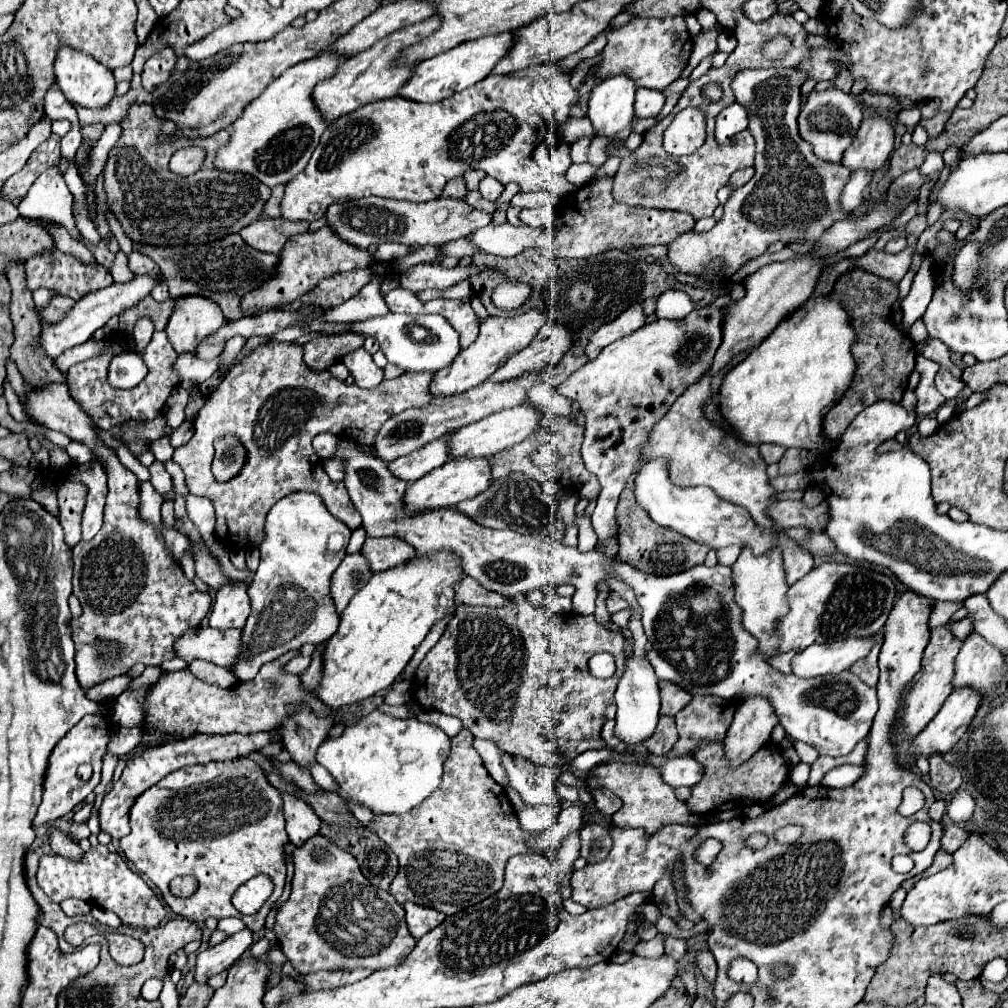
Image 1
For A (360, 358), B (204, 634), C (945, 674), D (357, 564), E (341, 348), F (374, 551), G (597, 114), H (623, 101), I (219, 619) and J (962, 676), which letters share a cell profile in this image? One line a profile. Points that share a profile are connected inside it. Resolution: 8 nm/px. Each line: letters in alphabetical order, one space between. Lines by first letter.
A
B
C
D
E
F
G H
I
J

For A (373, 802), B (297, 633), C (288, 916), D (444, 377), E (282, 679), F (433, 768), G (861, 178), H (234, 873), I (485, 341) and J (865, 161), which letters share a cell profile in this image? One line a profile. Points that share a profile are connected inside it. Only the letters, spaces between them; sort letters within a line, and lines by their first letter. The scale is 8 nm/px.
A F
B
C
D I
E
G
H
J

